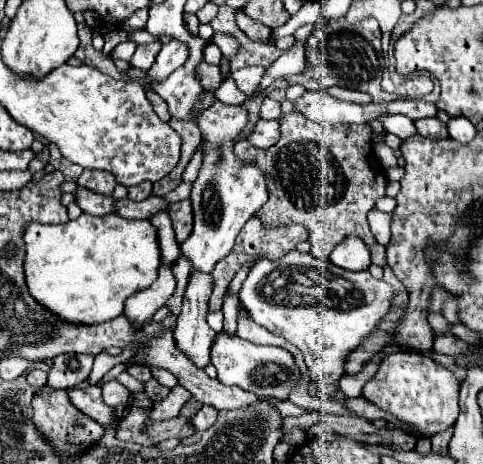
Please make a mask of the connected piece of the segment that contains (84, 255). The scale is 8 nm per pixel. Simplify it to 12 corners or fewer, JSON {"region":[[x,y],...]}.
{"region":[[148,219],[30,223],[26,279],[70,323],[102,323],[158,277]]}

